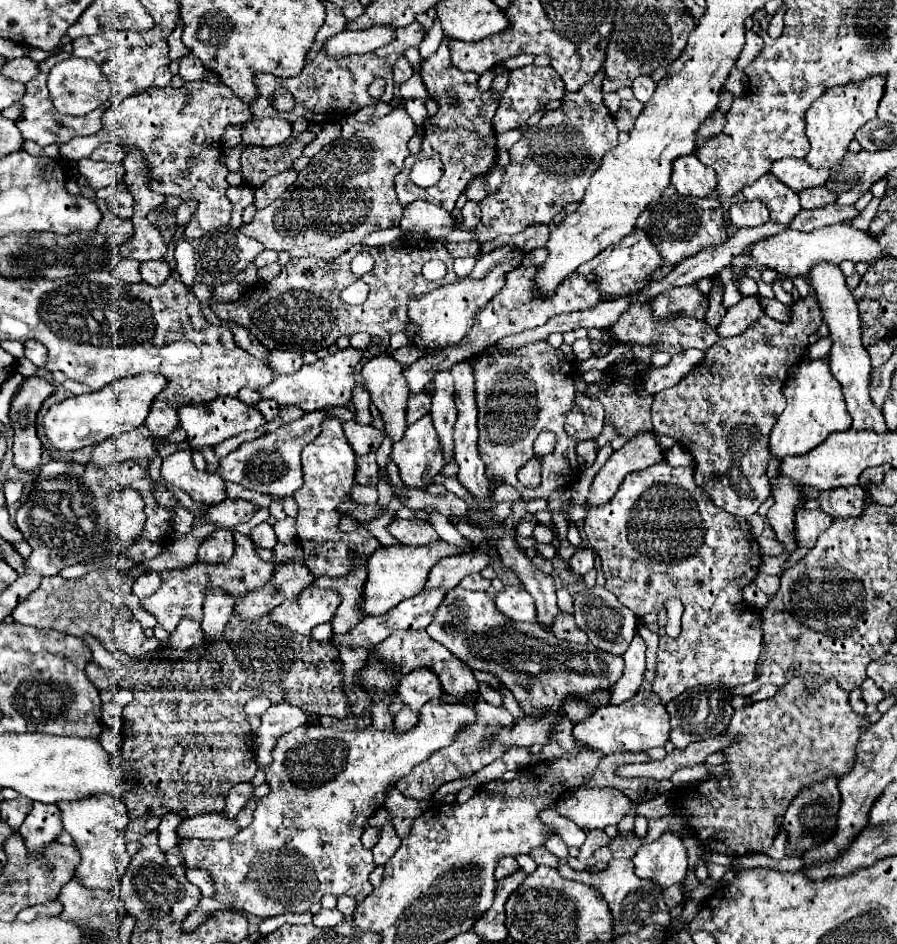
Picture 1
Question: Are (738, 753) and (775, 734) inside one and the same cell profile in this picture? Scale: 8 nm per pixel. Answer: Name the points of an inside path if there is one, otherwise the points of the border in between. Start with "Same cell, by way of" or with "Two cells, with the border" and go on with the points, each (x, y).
Same cell, by way of (761, 750)

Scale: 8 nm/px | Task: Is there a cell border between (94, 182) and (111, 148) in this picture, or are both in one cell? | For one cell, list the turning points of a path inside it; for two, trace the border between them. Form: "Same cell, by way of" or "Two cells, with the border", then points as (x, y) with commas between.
Two cells, with the border (89, 157), (91, 160), (94, 161), (107, 161), (114, 162), (115, 164), (120, 165), (123, 164)

